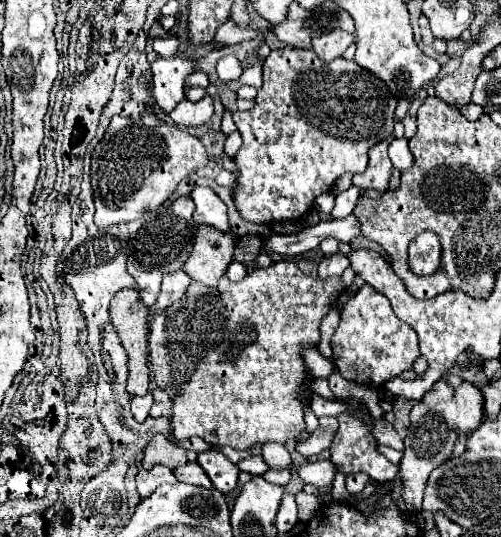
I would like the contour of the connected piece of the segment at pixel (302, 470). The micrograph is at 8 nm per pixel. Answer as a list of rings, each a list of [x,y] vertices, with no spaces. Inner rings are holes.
[[[317,461],[317,463],[303,463],[299,469],[297,469],[299,477],[305,481],[305,483],[311,483],[317,487],[319,491],[319,501],[321,503],[327,503],[331,497],[329,497],[329,485],[333,483],[333,477],[335,477],[335,471],[331,467],[329,461]]]

